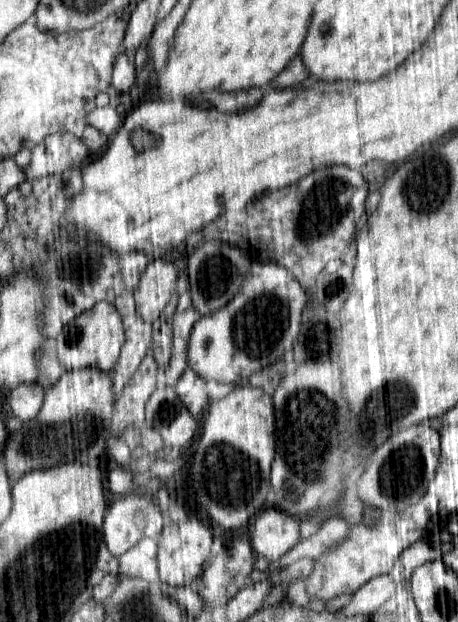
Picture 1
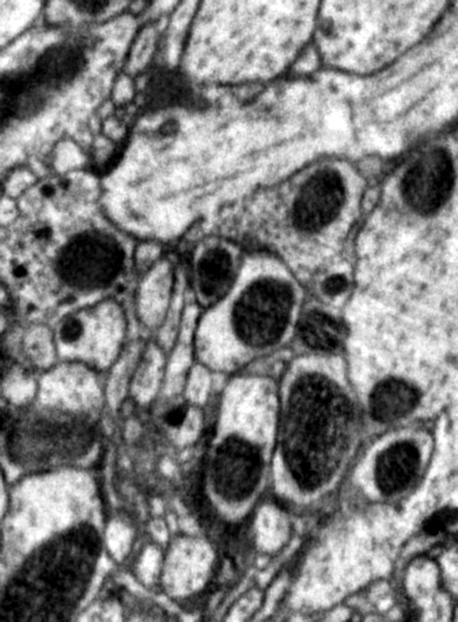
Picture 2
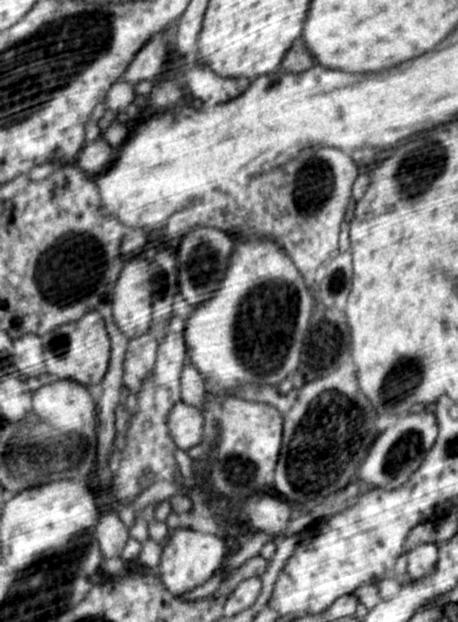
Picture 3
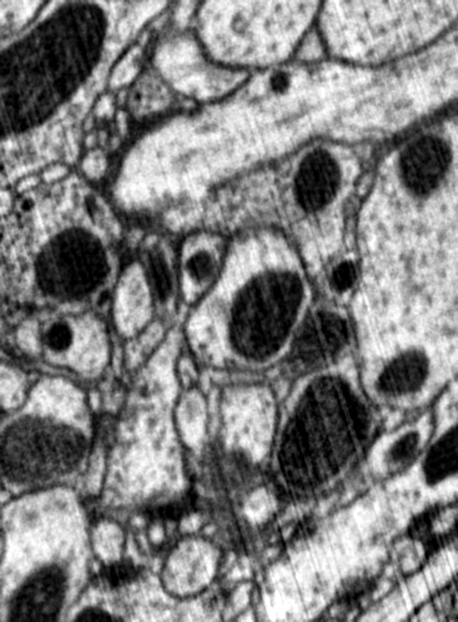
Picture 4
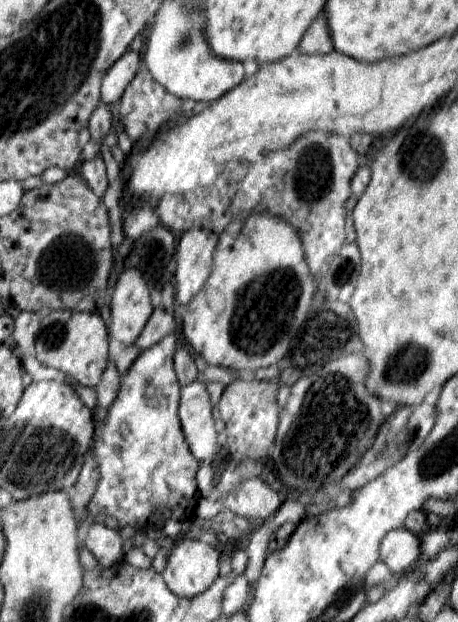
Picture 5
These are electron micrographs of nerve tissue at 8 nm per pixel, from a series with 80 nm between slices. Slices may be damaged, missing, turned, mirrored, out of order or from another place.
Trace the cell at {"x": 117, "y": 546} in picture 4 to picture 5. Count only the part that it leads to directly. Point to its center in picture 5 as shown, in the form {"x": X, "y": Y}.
{"x": 107, "y": 545}

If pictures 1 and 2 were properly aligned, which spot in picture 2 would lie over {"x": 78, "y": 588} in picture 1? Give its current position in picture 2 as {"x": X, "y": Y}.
{"x": 82, "y": 591}

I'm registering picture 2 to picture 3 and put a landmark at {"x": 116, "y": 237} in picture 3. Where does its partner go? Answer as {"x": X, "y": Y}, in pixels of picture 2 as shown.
{"x": 133, "y": 236}

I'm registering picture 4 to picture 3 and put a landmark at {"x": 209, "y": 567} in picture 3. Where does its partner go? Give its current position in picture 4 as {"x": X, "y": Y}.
{"x": 207, "y": 571}

